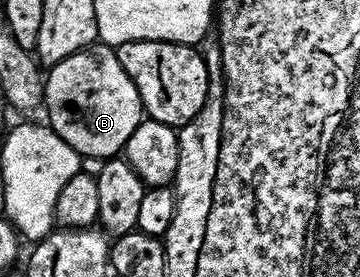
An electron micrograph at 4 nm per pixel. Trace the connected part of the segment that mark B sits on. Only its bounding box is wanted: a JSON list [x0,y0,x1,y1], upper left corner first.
[44,42,144,158]

